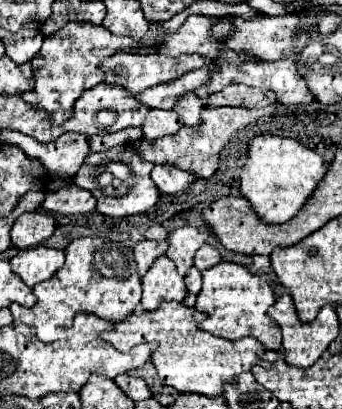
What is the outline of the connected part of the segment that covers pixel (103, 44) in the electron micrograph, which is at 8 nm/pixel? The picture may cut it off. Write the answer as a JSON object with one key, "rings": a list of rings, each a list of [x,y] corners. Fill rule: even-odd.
{"rings":[[[67,23],[63,31],[57,31],[51,37],[45,37],[45,43],[41,51],[31,59],[33,73],[35,73],[35,89],[29,93],[23,93],[21,97],[35,105],[43,107],[55,123],[63,123],[67,115],[71,115],[71,107],[79,99],[79,95],[85,89],[95,87],[103,81],[103,71],[99,71],[99,63],[117,51],[135,51],[135,39],[117,37],[111,35],[103,25],[91,25],[91,23]]]}

